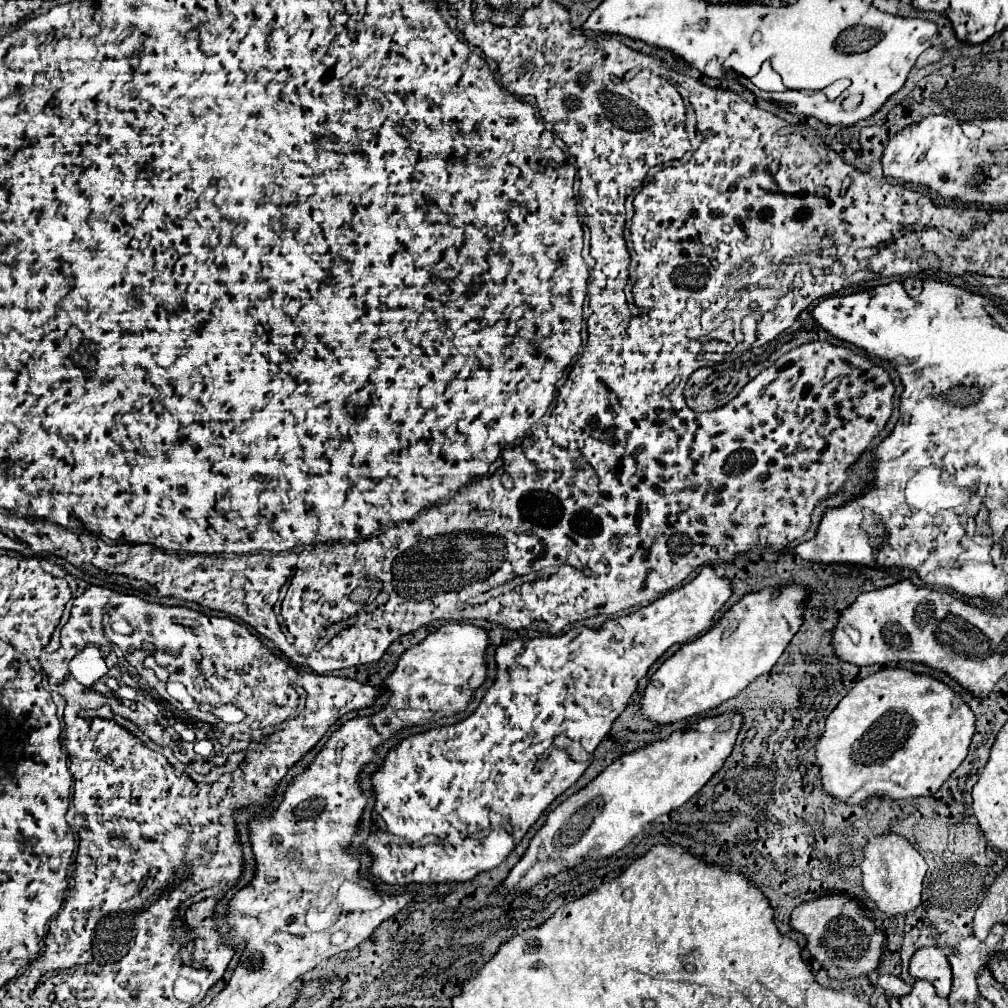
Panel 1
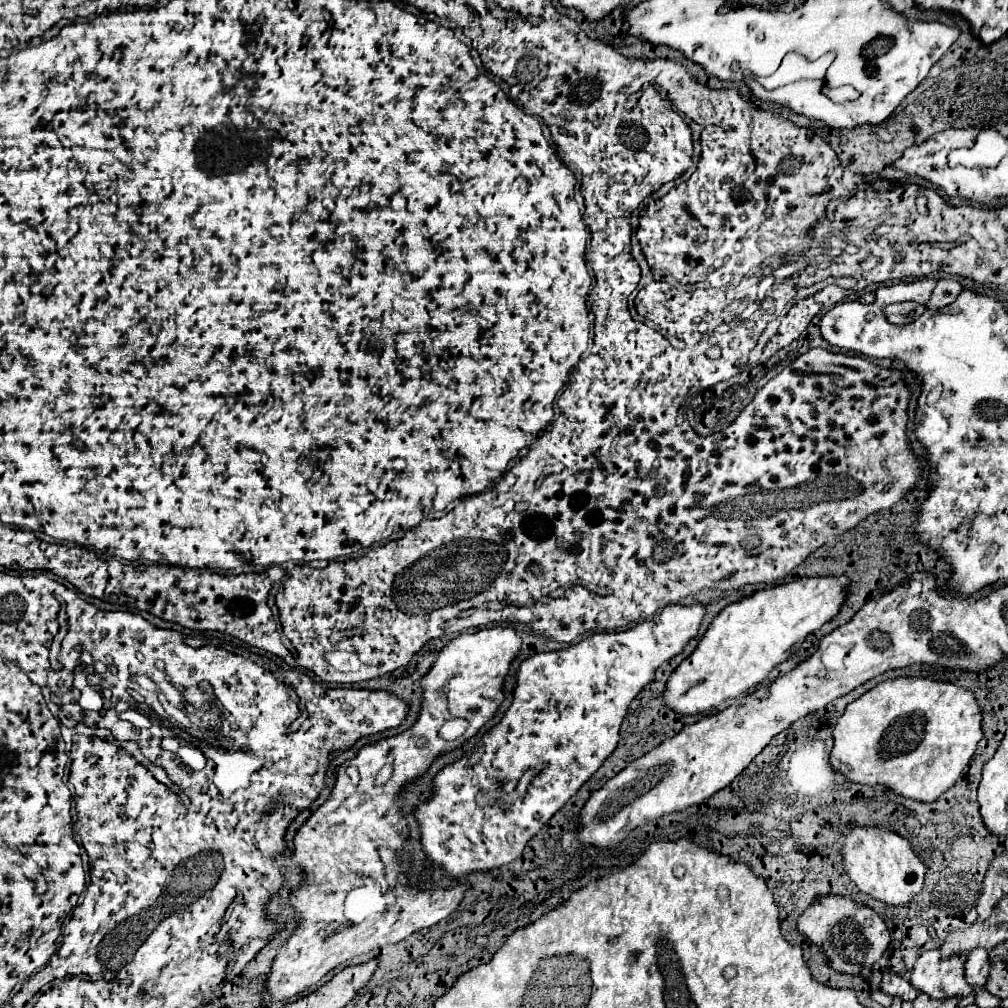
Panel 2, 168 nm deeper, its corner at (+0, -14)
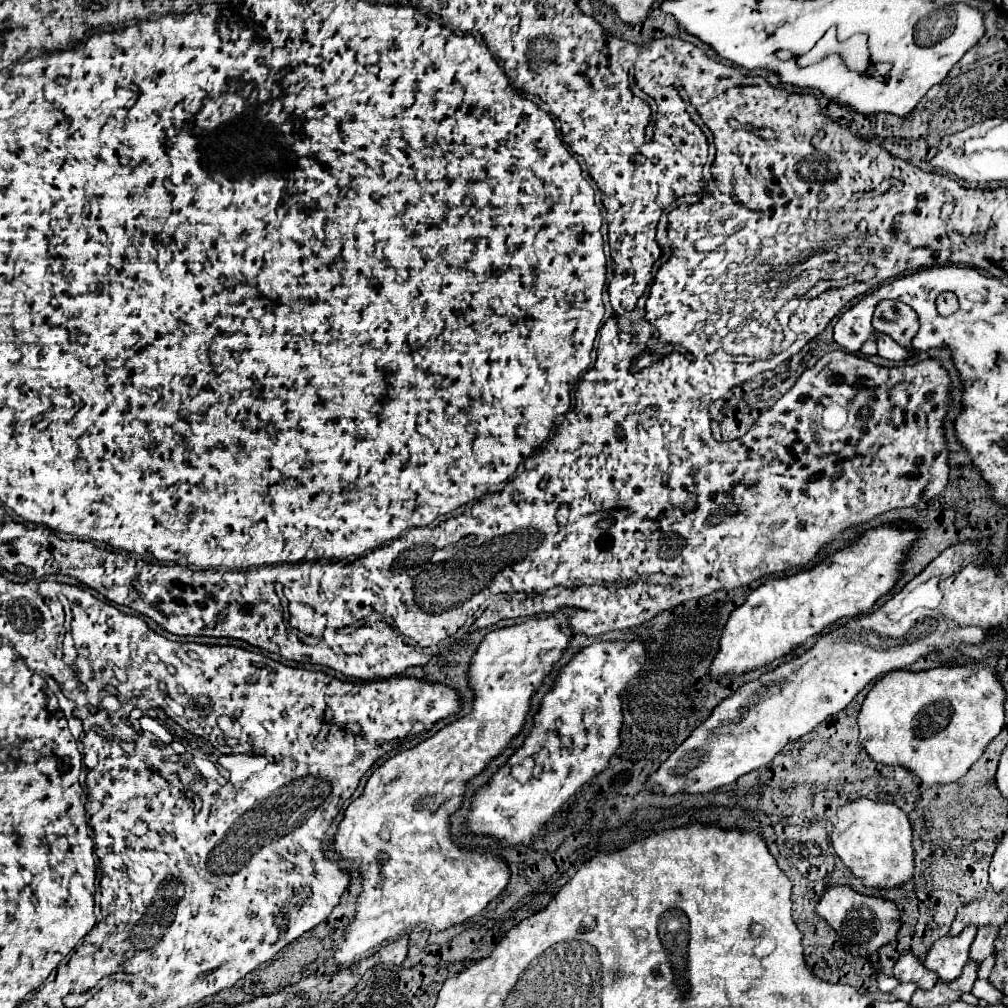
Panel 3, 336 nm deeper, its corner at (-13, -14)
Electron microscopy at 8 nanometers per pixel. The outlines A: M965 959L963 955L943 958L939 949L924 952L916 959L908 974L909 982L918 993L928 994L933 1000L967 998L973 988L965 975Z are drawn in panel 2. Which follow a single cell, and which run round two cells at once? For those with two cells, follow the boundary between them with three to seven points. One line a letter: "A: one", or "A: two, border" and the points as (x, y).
A: one

